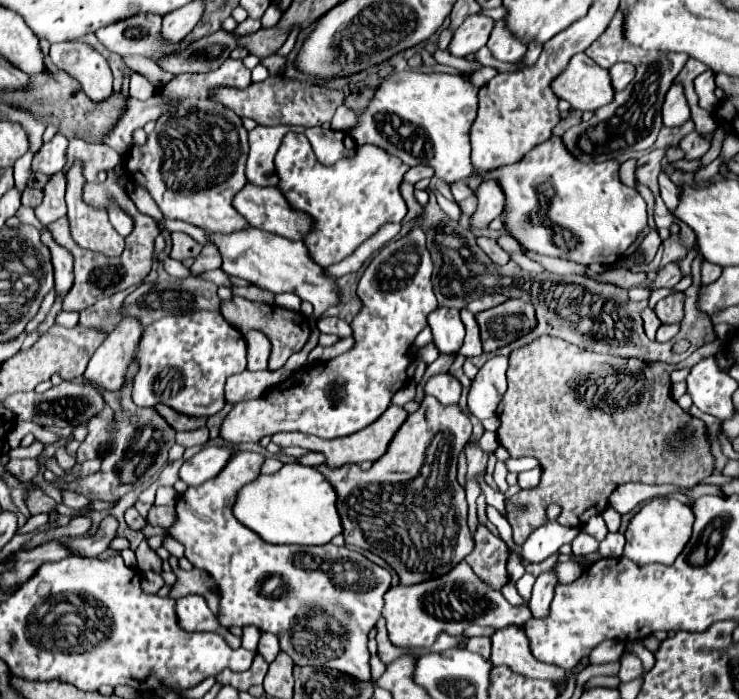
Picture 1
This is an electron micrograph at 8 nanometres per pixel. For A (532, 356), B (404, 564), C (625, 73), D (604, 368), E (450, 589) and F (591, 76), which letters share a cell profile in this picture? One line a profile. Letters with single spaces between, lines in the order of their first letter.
A D
B
C
E
F

